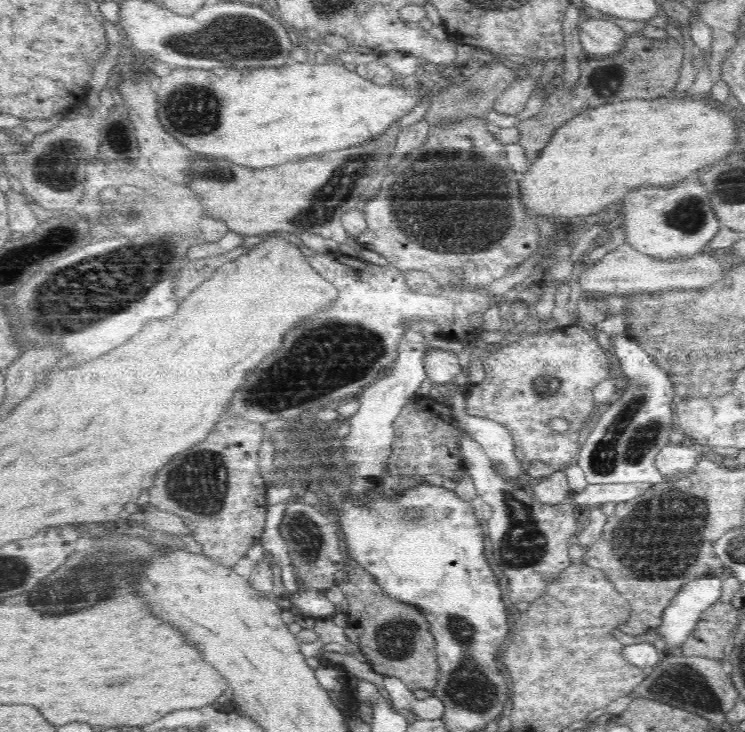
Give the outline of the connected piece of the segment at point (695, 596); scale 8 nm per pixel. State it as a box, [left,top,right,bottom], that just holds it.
[656,575,724,652]

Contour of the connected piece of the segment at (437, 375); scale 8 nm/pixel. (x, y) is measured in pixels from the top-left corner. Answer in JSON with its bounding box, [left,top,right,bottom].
[424,349,462,384]

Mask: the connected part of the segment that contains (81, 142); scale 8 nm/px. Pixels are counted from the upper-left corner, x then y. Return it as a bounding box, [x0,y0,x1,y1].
[2,19,122,213]

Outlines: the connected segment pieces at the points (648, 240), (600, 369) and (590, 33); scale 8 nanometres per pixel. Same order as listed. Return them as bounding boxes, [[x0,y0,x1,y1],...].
[[620,180,722,261],[465,327,610,471],[578,17,626,55]]

